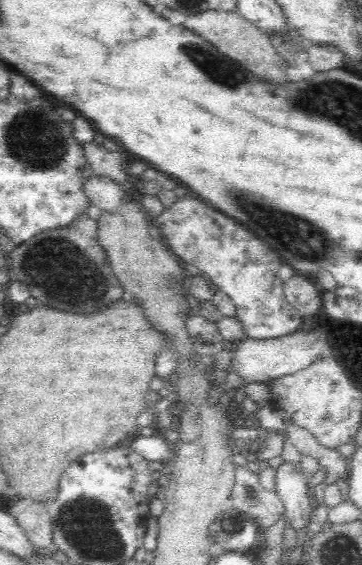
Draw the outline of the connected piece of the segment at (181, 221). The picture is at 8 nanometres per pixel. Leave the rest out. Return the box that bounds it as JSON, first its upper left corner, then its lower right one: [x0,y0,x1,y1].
[152,195,304,339]

